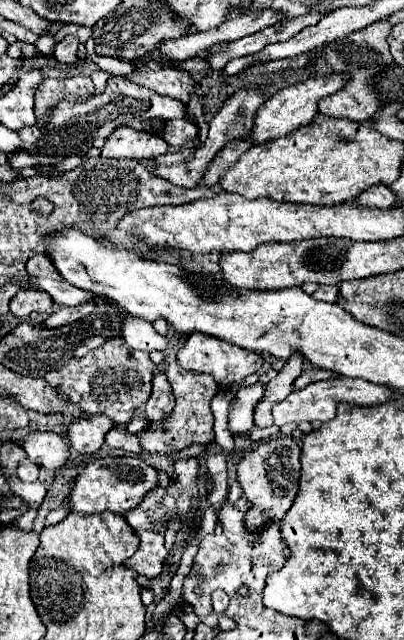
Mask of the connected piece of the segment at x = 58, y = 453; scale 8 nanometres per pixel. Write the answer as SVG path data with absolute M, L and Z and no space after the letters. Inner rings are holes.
M39 429L29 431L23 437L23 449L27 451L27 457L33 463L49 471L63 467L65 461L69 459L69 445L65 437L53 431L39 431Z

